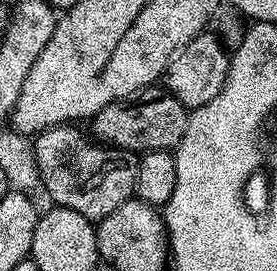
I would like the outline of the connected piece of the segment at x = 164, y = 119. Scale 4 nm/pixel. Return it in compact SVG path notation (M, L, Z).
M167 89L155 90L142 90L128 99L116 100L107 105L92 118L92 134L102 144L117 147L120 151L144 153L176 148L187 129L189 111Z

